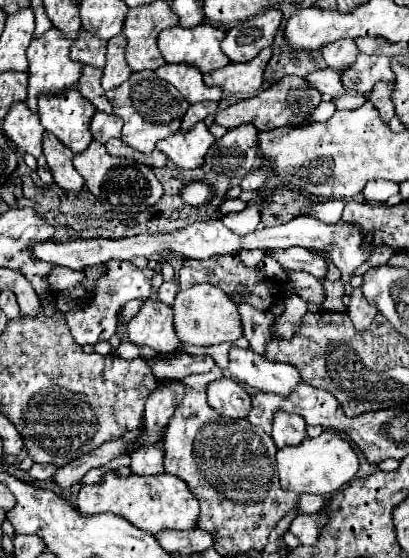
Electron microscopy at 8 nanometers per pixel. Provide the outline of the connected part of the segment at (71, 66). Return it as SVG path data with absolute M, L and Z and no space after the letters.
M52 27L50 33L44 33L40 37L34 37L30 47L28 47L28 63L30 63L30 85L28 85L28 107L32 111L36 111L36 101L40 93L60 93L64 89L74 87L74 83L80 79L82 67L80 61L72 61L70 57L70 47L74 45L74 41L68 41L68 37L64 37L64 33L60 33L60 29Z

